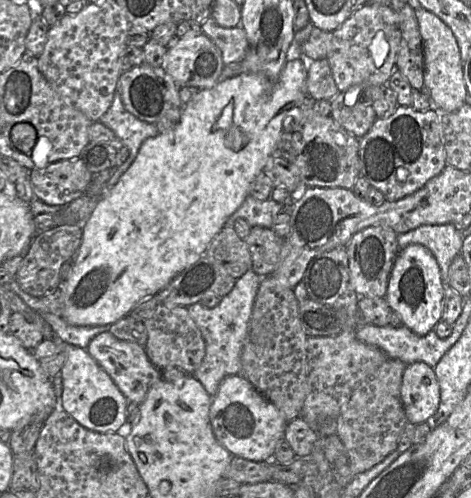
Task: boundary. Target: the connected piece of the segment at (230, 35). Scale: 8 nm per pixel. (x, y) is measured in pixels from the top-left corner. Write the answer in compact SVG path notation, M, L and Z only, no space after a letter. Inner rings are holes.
M213 17L201 23L202 32L220 49L223 63L230 64L242 60L248 52L249 42L243 27L224 28Z

